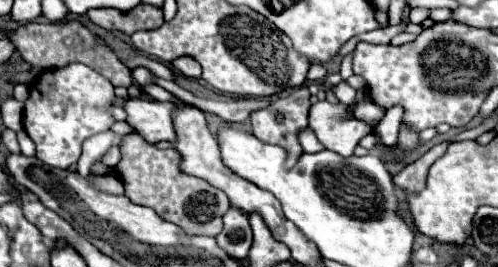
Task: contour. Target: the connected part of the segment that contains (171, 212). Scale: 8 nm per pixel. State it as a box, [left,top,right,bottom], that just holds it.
[114,133,230,237]

